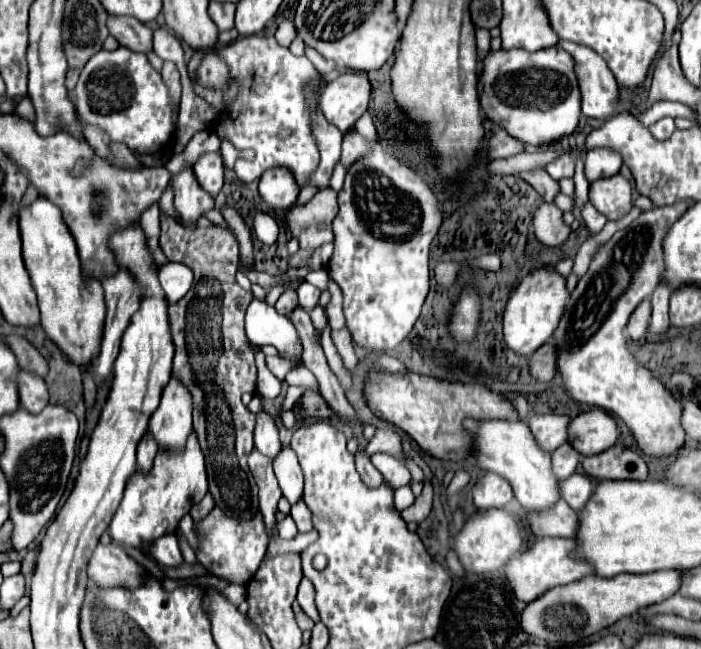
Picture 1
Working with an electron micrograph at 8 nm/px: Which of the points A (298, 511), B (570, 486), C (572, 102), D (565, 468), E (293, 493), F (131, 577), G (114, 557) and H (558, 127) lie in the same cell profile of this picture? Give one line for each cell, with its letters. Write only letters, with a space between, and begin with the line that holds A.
A
B
C H
D
E
F G

